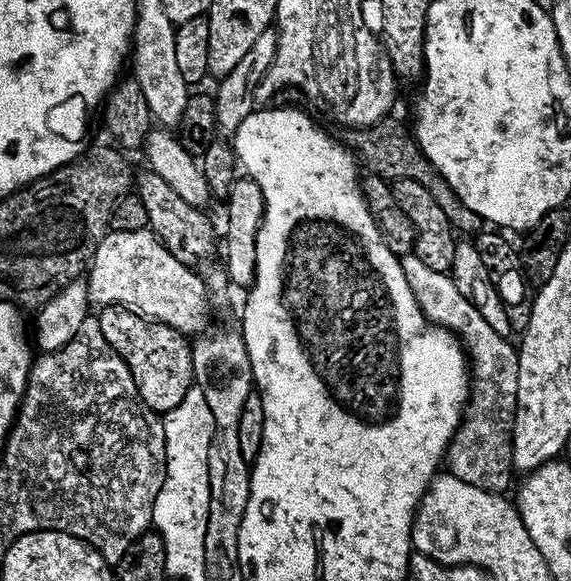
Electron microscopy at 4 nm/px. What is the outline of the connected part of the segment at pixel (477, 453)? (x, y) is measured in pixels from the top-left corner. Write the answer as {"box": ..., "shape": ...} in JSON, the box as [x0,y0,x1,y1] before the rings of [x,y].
{"box":[402,253,519,494],"shape":[[[415,253],[405,256],[402,264],[406,281],[425,317],[431,324],[448,328],[458,336],[469,362],[469,400],[456,435],[448,445],[447,470],[464,483],[503,494],[508,491],[514,474],[512,431],[517,415],[519,350],[509,338],[494,331],[478,309],[455,287],[451,274],[431,270]]]}

